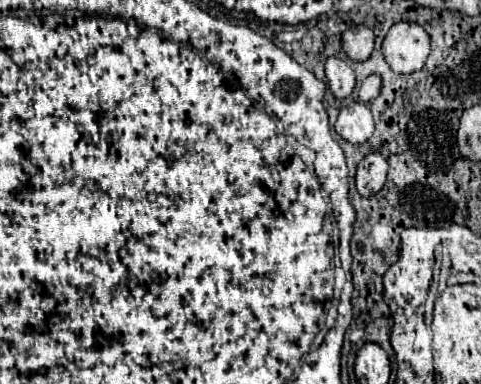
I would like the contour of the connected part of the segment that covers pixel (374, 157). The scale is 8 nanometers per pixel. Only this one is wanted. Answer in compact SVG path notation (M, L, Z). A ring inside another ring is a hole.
M369 153L359 165L357 165L357 175L355 175L355 183L357 183L357 191L361 197L371 197L375 193L379 193L379 189L383 187L385 179L387 179L387 161L381 157L381 153Z

